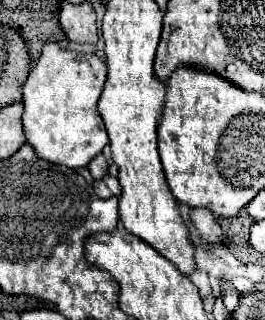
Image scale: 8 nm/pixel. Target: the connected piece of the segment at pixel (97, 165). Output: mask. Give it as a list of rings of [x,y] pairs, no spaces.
[[[97,154],[91,162],[89,162],[89,172],[91,172],[91,176],[97,180],[97,178],[101,178],[101,176],[105,176],[107,174],[107,160],[103,158],[103,154]]]

